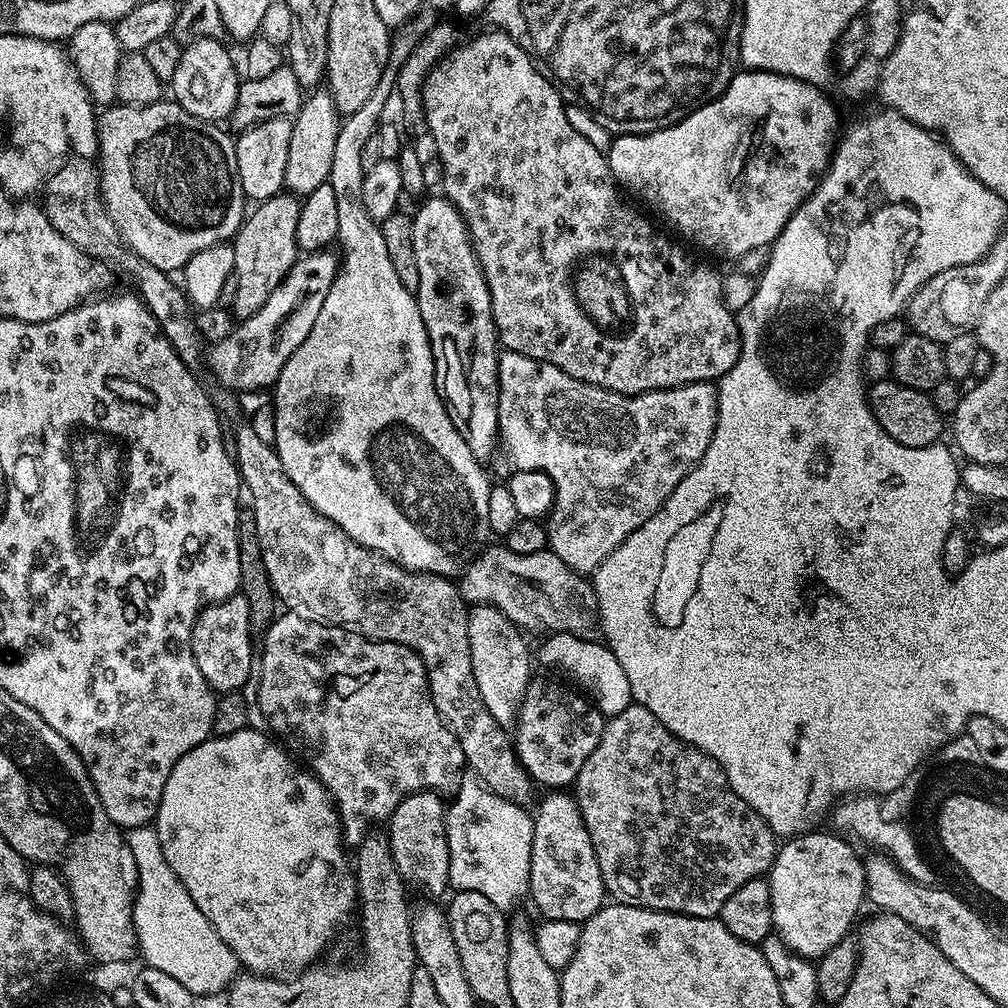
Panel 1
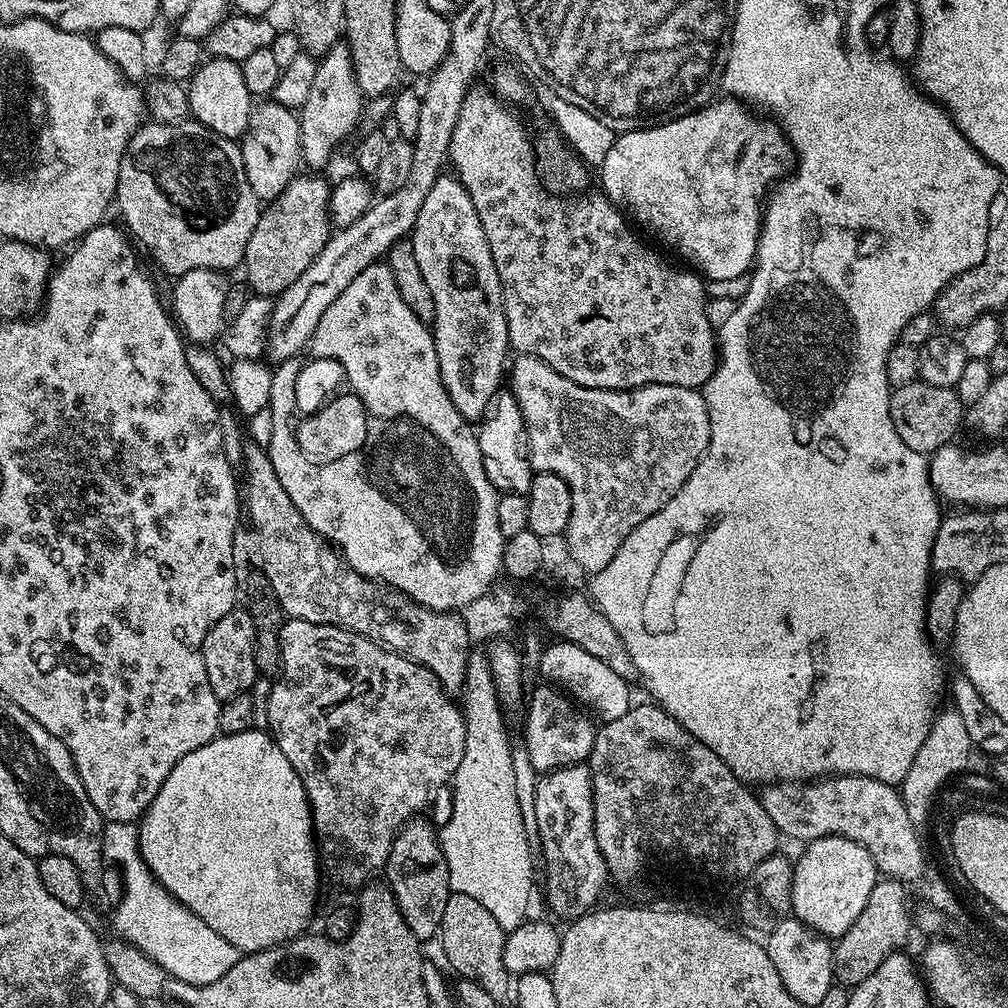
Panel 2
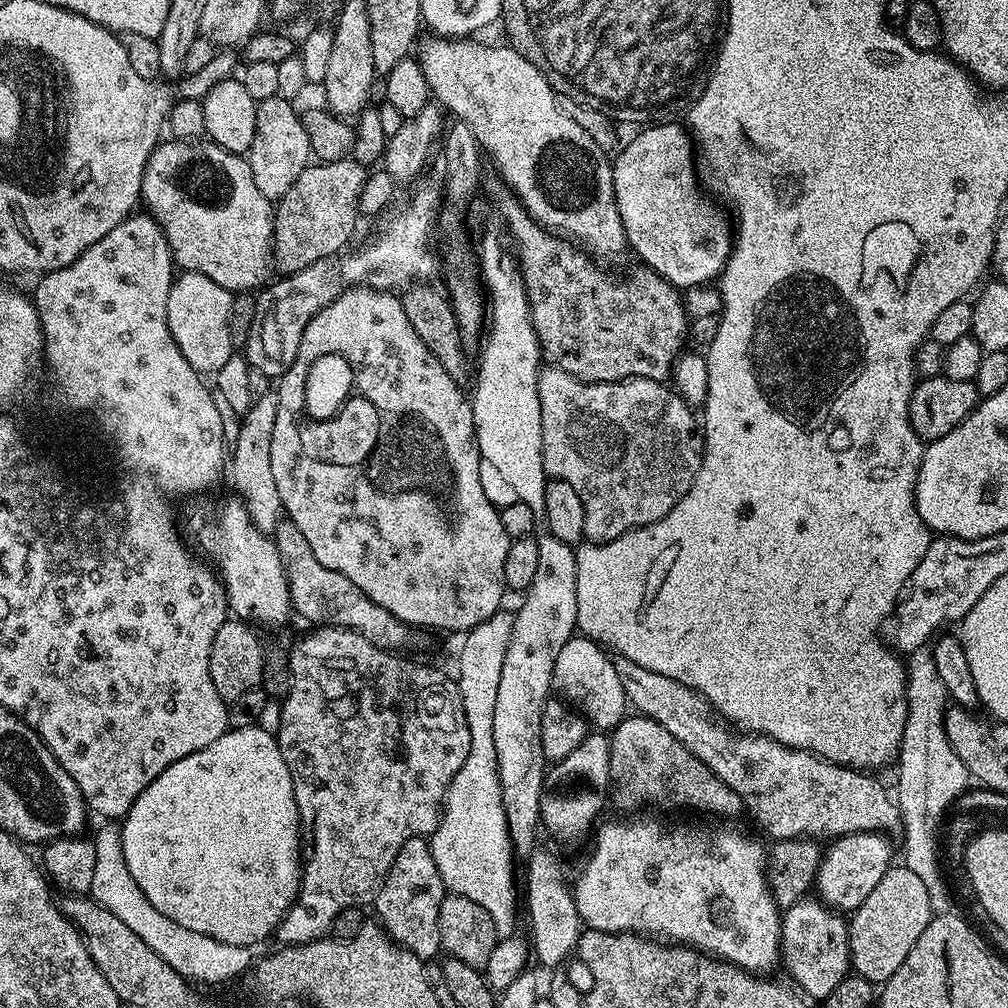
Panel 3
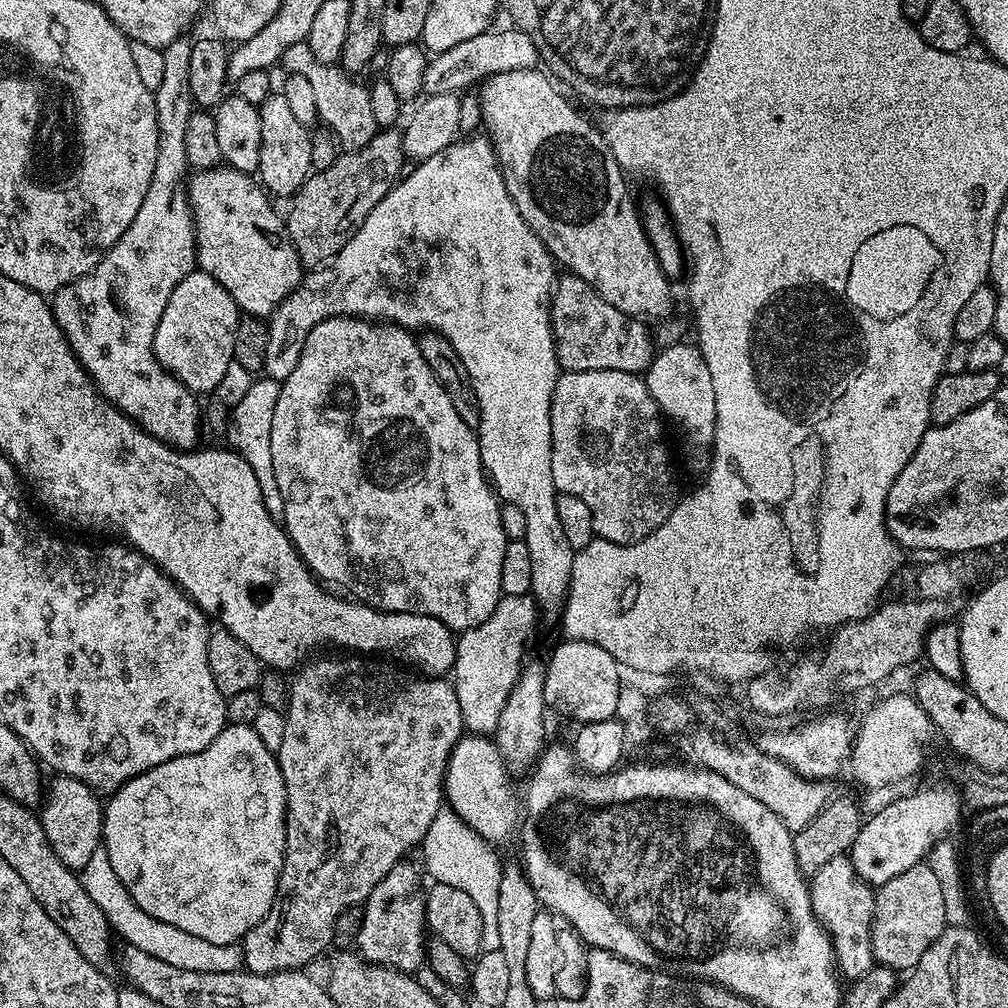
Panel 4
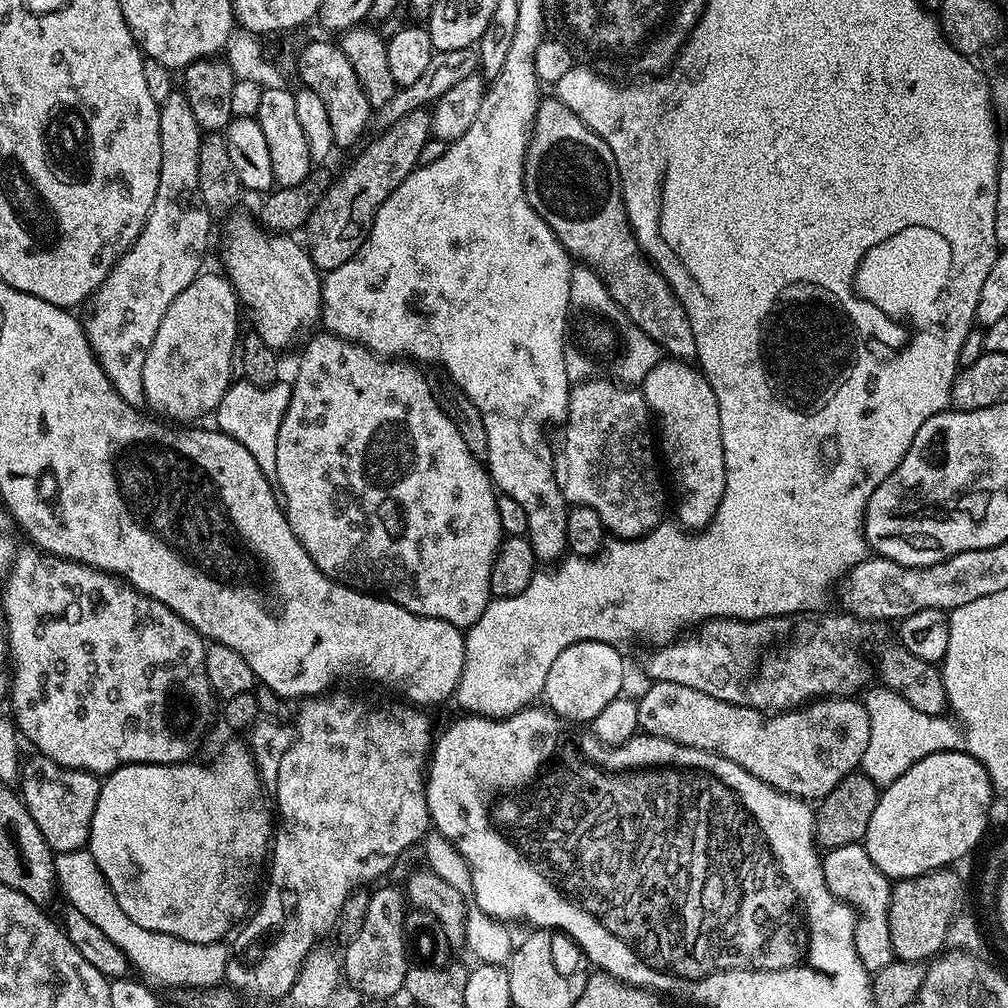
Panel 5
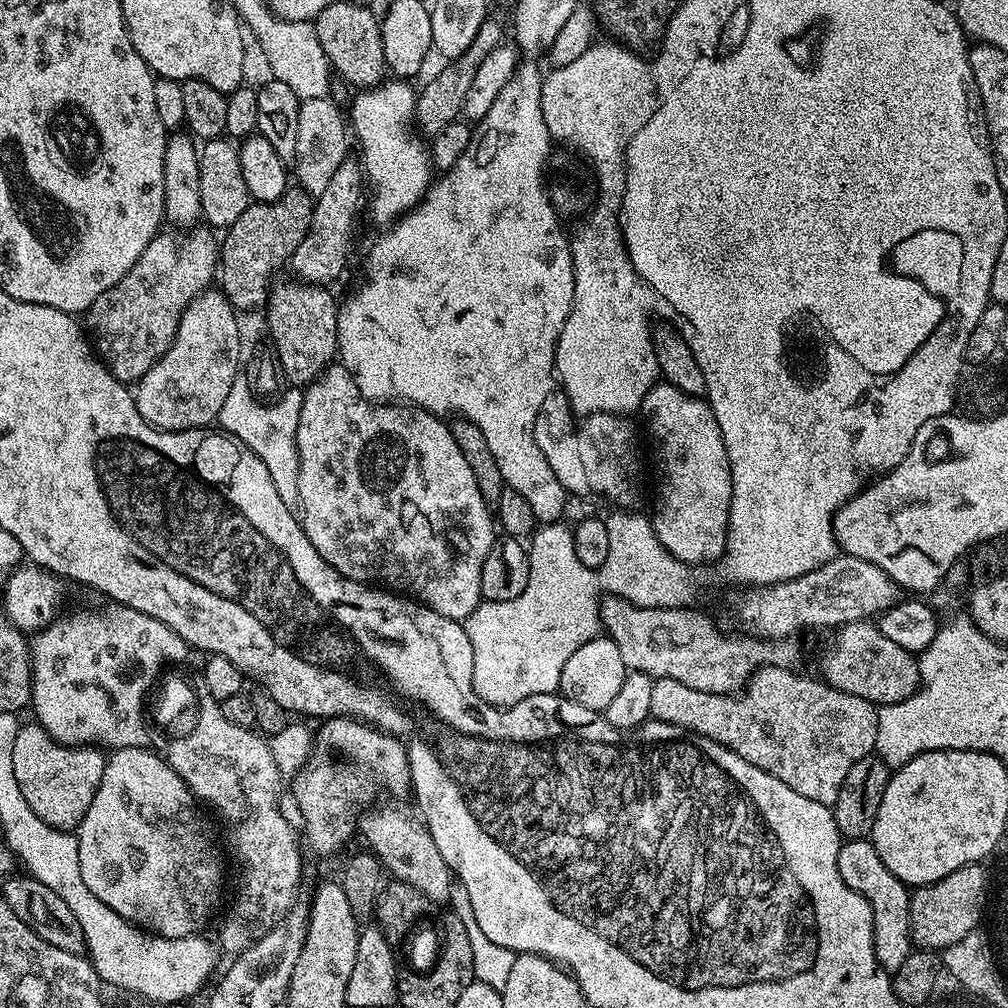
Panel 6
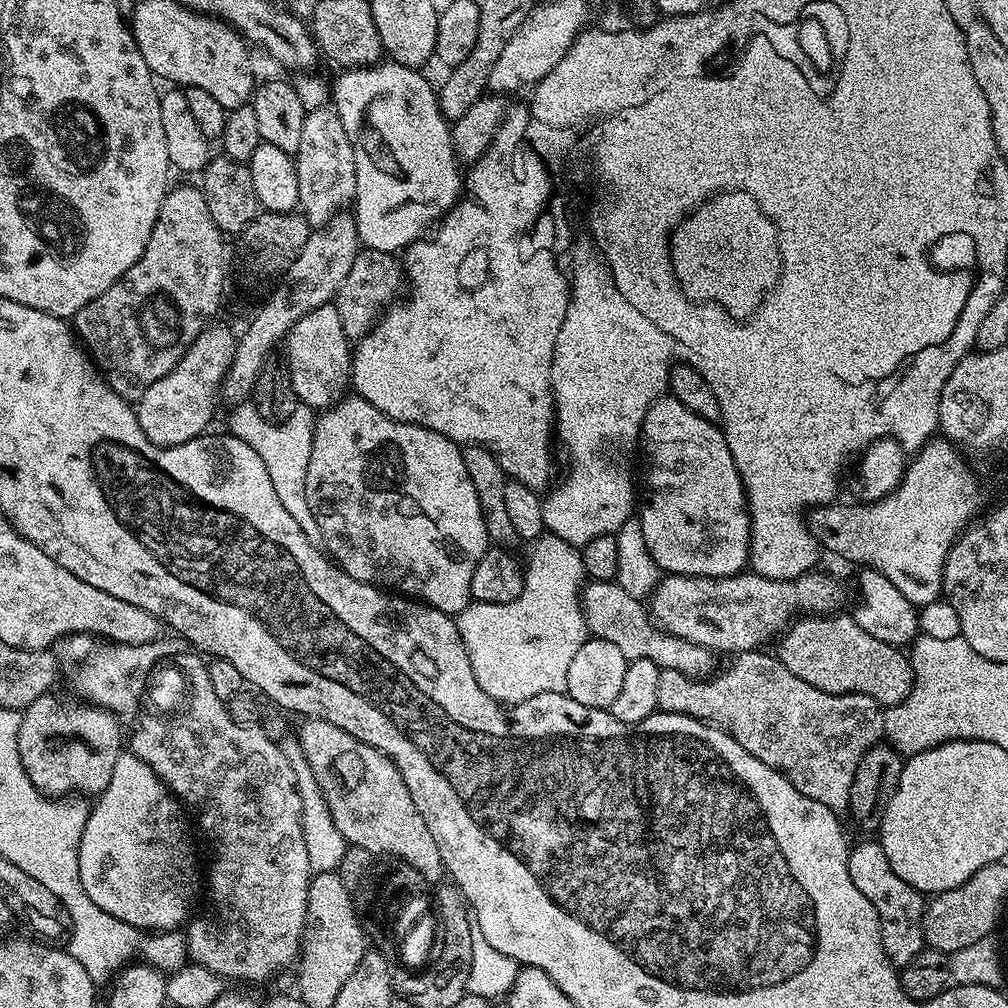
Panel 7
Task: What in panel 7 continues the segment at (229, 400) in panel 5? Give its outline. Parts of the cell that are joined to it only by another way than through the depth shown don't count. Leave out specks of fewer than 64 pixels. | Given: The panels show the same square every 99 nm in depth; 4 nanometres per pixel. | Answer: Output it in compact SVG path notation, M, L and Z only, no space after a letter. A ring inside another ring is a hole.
M255 403L240 404L228 416L227 431L237 436L262 462L270 474L270 482L274 482L274 490L282 506L290 513L290 518L302 526L302 534L313 542L320 540L318 522L314 522L314 514L310 514L310 506L306 502L306 470L310 466L310 450L312 449L312 435L316 425L316 416L313 409L306 404L297 403L296 409L283 417L279 422L269 418L256 407ZM281 423L281 424L276 424Z

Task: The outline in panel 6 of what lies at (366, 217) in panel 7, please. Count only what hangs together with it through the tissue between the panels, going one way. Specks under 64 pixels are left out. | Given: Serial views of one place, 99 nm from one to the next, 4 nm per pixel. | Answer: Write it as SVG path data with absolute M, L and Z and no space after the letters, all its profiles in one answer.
M399 78L381 82L375 88L361 91L357 95L360 97L352 104L352 116L350 112L351 131L355 139L357 136L362 142L363 149L358 156L362 161L363 175L367 187L372 187L372 216L378 223L384 224L380 226L391 225L416 207L434 180L429 145L420 141L422 136L419 131L408 133L414 128L418 99L417 89L412 89L410 85Z

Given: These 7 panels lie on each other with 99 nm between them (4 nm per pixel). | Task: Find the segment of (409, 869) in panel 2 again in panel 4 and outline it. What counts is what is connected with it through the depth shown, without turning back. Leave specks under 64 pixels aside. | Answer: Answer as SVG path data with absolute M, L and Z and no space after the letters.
M409 862L395 864L374 886L362 907L364 921L362 930L358 930L354 948L369 964L384 964L387 968L396 968L409 974L419 973L425 963L426 925L424 922L425 885L420 885L421 873Z

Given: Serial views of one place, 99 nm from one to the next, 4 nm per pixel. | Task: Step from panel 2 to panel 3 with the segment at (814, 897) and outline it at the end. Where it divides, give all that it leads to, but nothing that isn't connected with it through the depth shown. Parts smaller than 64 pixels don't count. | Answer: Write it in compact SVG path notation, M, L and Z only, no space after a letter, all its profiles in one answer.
M878 832L851 833L833 839L832 844L823 853L820 869L816 875L815 891L819 899L833 910L848 914L859 904L866 902L866 894L878 886L882 874L893 863L892 848L884 841L885 837Z

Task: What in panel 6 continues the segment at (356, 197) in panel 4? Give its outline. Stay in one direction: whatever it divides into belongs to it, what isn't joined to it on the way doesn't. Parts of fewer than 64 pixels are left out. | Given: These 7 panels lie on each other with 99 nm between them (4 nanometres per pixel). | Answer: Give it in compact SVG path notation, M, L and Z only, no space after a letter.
M495 18L484 20L471 46L461 56L455 57L449 63L452 65L442 69L424 89L422 87L419 89L414 120L421 133L435 134L440 132L447 124L454 123L463 113L466 94L470 94L470 86L474 83L474 74L478 74L478 66L482 66L486 54L490 54L500 47L505 39L503 36L504 28Z

